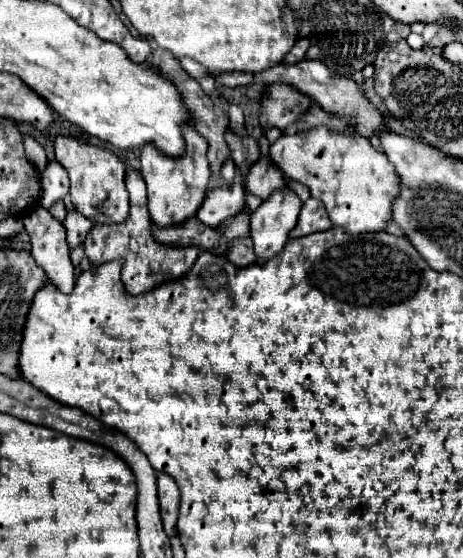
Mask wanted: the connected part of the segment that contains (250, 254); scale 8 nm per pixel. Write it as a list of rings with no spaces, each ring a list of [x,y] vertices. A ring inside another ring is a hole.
[[[246,237],[246,239],[236,239],[232,241],[230,245],[230,251],[228,251],[228,259],[238,265],[238,267],[246,267],[246,265],[254,265],[258,263],[258,257],[252,249],[252,241]]]

